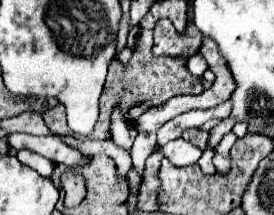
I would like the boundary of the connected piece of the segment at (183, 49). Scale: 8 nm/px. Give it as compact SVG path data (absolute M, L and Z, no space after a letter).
M159 19L155 25L153 55L169 55L169 57L193 55L199 51L201 41L203 41L203 35L191 21L187 25L187 29L183 33L179 33L179 31L175 31L175 27L169 19Z

